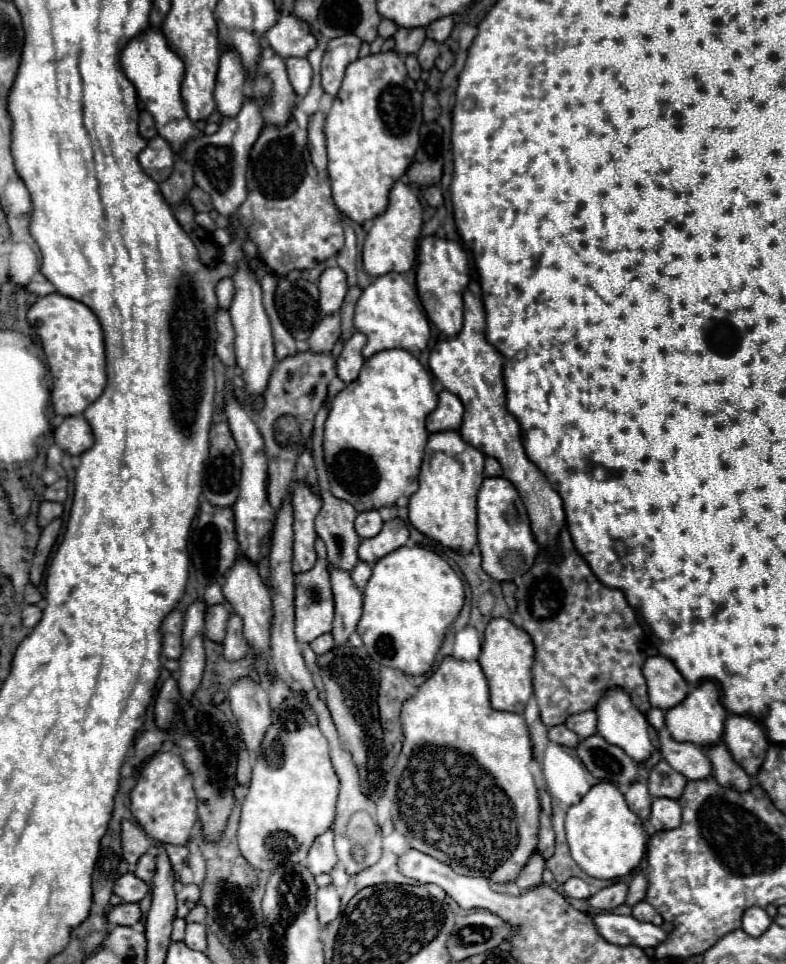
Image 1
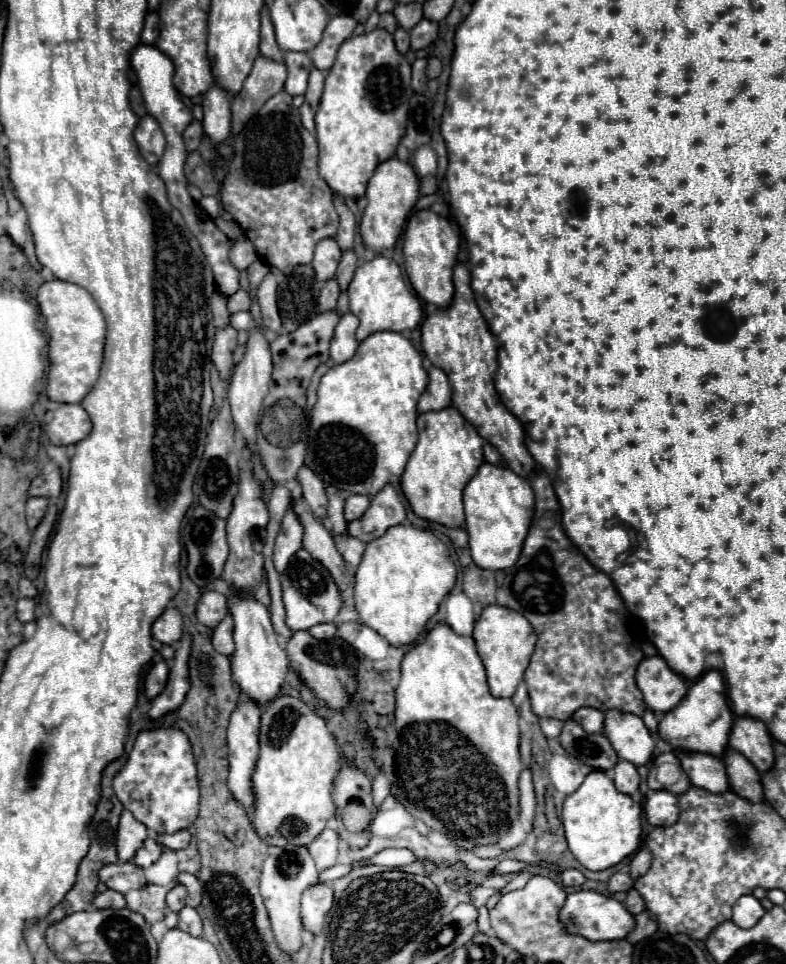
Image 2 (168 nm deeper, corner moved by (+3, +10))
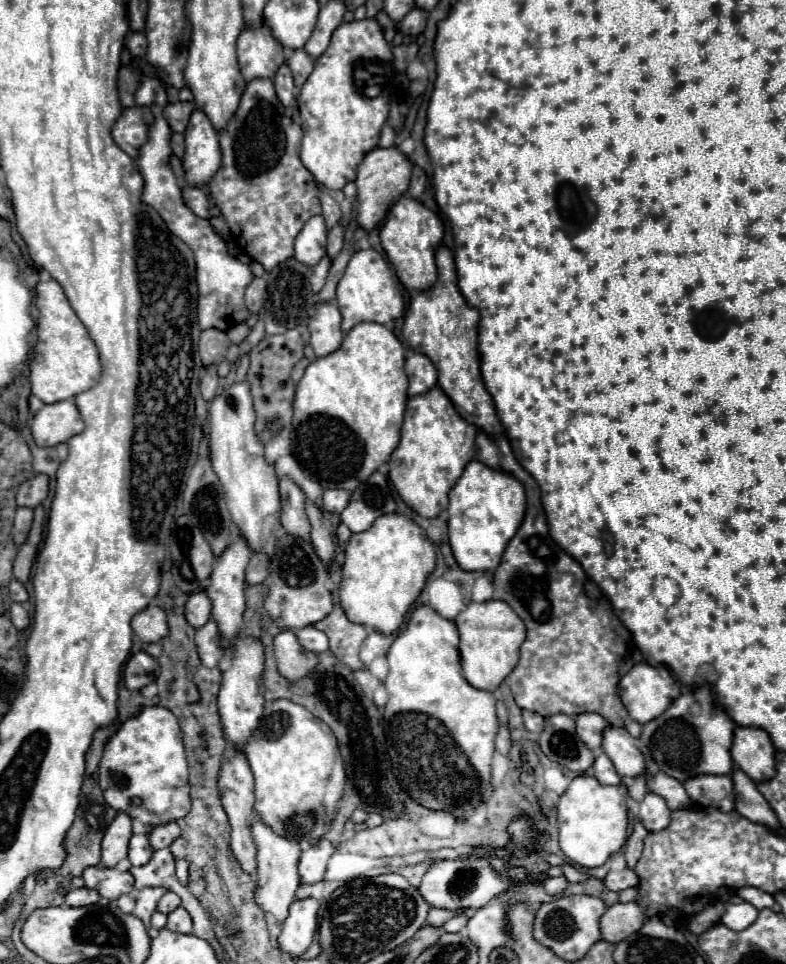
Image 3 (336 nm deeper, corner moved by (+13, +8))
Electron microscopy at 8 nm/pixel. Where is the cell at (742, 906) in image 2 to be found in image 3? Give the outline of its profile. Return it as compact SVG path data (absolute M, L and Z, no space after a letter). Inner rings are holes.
M725 902L723 908L725 912L721 916L721 922L731 930L745 930L747 926L753 924L753 920L757 920L759 914L759 910L749 902L739 902L739 904Z

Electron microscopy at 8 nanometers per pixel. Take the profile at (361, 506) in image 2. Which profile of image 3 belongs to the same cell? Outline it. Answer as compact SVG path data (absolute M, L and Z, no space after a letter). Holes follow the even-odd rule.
M325 490L323 494L323 508L333 514L341 514L351 500L351 492L345 490Z

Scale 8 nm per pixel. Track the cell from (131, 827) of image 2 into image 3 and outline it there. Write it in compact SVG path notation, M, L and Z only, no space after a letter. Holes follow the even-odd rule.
M119 812L103 836L101 864L113 868L113 866L117 866L117 862L127 858L127 846L129 846L131 836L133 836L131 818L127 814Z

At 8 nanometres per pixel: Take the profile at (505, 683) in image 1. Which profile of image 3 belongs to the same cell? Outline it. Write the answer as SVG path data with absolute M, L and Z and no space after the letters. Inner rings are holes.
M489 600L483 604L471 602L467 610L457 616L455 624L461 636L459 652L467 682L479 690L495 692L519 662L519 648L525 642L523 620L505 602Z

